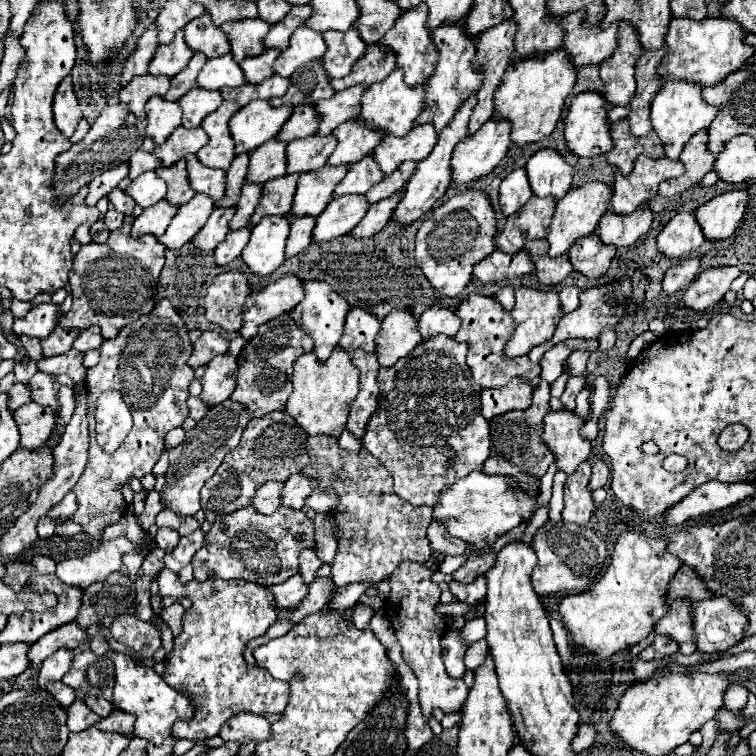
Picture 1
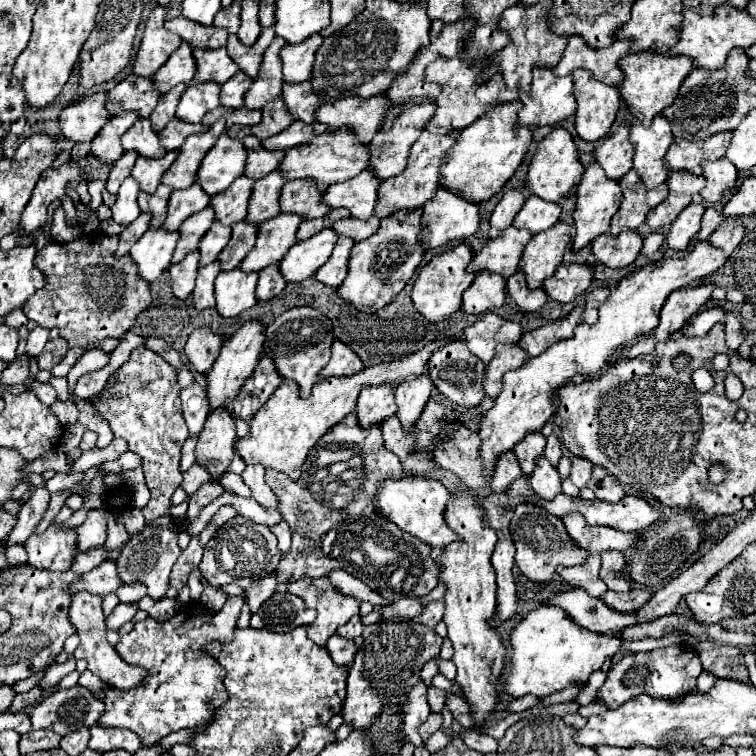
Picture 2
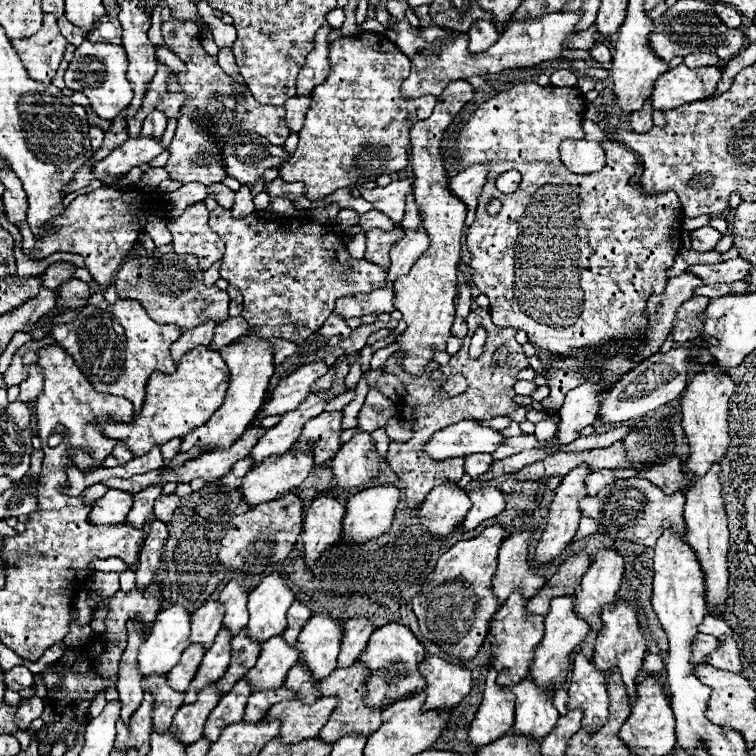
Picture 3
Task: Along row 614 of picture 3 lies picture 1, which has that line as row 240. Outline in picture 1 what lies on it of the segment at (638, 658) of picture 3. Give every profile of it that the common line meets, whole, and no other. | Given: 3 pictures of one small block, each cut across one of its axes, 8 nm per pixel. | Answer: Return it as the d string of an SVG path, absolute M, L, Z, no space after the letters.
M638 208L628 216L616 216L608 210L598 224L598 236L604 244L612 244L616 248L632 246L640 236L644 236L650 230L650 224L652 224L650 210Z

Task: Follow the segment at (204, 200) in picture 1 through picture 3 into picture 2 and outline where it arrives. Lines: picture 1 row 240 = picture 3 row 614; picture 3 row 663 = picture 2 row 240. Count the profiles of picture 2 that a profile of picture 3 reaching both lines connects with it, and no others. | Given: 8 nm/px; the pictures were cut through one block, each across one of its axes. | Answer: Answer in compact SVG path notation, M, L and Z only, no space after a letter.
M148 228L132 246L130 256L138 264L138 272L146 282L156 280L168 266L180 234L166 228Z

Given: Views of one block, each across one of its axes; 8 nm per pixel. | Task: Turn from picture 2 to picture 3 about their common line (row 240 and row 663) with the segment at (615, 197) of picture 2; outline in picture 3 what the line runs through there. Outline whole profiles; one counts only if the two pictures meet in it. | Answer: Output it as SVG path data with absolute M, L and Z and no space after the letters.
M582 654L574 658L566 706L568 710L580 708L584 712L582 730L588 734L600 730L608 716L606 676L596 670L594 664Z

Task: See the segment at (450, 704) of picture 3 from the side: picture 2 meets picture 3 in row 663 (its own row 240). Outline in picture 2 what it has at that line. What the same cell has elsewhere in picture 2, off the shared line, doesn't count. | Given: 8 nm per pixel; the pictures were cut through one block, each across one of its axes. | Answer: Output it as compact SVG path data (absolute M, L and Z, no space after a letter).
M438 188L436 196L424 204L422 246L440 248L450 240L466 240L478 228L478 206L454 194L448 188Z

